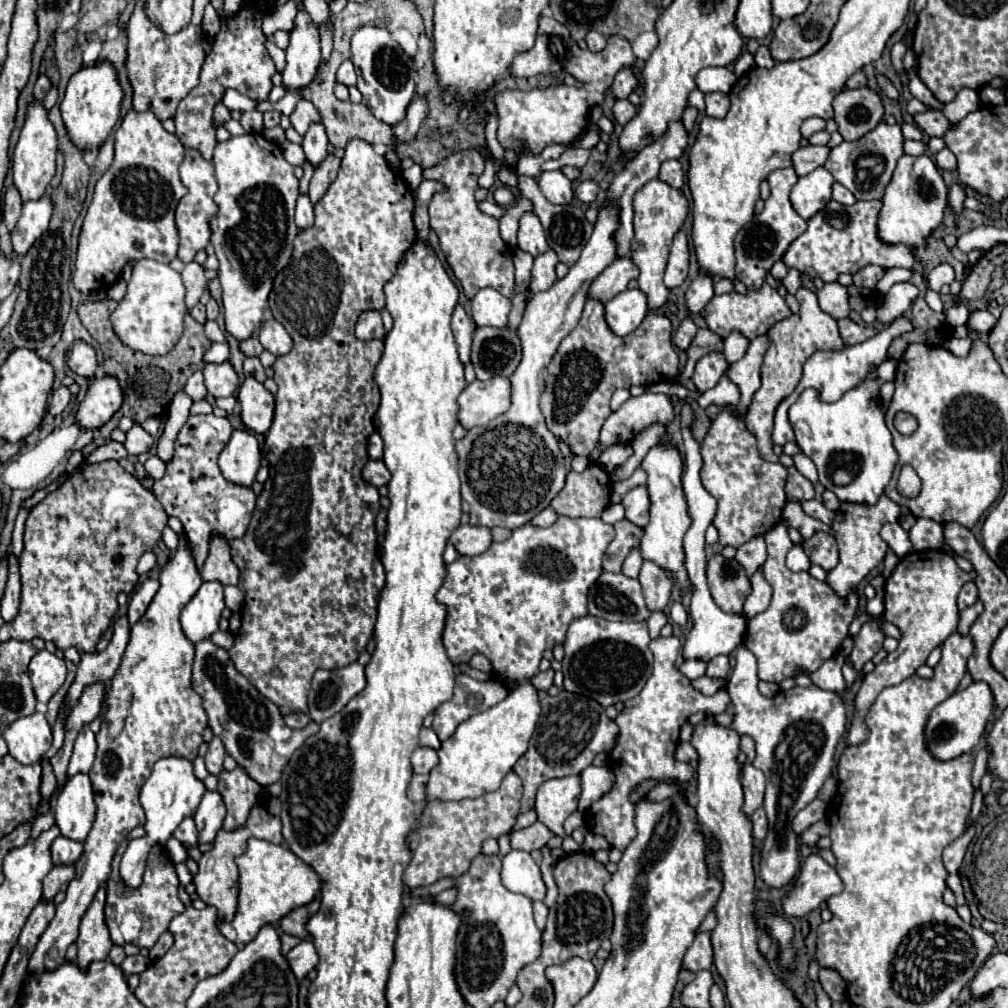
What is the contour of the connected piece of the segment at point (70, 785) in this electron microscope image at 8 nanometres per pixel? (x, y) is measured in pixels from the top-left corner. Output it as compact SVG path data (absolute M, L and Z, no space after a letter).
M74 774L68 778L58 796L54 816L62 836L80 842L86 840L96 816L94 792L86 774Z

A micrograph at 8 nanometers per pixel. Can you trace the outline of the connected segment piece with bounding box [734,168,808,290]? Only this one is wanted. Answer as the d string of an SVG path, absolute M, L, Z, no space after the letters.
M782 168L782 170L774 170L768 176L768 184L770 184L770 196L764 204L764 210L756 216L752 216L750 222L746 222L746 226L742 226L742 230L736 234L734 238L734 252L736 252L736 280L740 280L746 288L750 290L758 290L758 286L764 284L770 268L774 262L778 262L784 252L788 250L788 246L806 230L806 220L794 210L792 202L790 202L790 190L792 186L798 182L798 176L794 172L794 168Z

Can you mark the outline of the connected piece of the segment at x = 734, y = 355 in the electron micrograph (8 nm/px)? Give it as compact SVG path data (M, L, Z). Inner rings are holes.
M738 330L730 332L724 338L724 354L726 354L728 364L740 360L746 354L746 346L750 346L750 340L744 334L738 334Z

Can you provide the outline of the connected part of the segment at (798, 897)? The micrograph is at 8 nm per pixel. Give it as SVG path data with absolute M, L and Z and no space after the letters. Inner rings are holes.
M810 854L794 880L792 892L782 898L782 910L786 916L802 918L818 908L824 900L842 892L842 880L832 866L818 854Z

